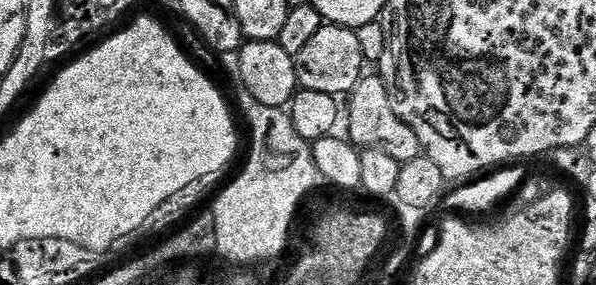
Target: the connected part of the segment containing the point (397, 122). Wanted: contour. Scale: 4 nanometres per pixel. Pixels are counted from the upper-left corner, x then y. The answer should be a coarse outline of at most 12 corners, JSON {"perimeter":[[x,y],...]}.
{"perimeter":[[363,74],[344,123],[362,151],[400,165],[422,146],[392,109],[381,74]]}

